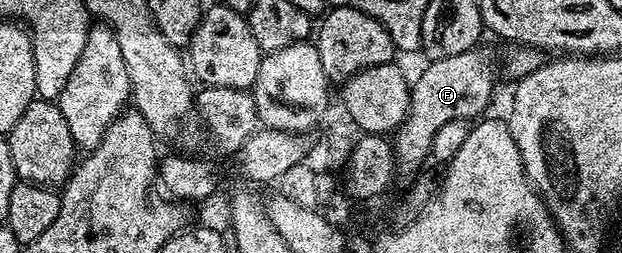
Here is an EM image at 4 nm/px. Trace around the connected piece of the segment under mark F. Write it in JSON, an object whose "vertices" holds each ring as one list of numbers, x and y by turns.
{"vertices":[[473,48,462,52,458,56,450,56,442,60,431,60,428,67,421,72,411,83,410,104,408,105,408,115,404,117,404,123,394,132,394,153,397,163,404,166,411,172,416,172,425,165,424,161,429,161,432,153,432,141,434,132,442,128,442,124,450,124,450,120,476,120,485,113,484,109,492,102,492,89,496,86,496,70,498,74,498,62,492,59,492,54,488,50]]}

